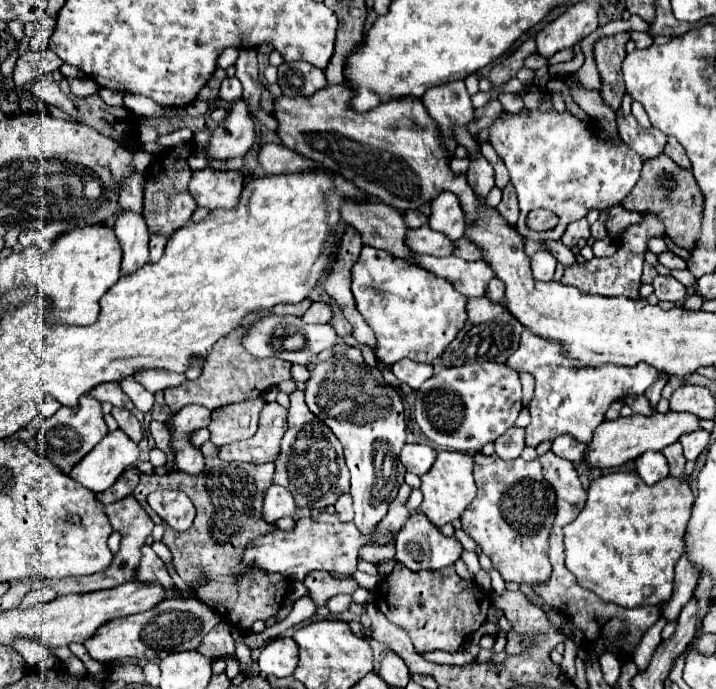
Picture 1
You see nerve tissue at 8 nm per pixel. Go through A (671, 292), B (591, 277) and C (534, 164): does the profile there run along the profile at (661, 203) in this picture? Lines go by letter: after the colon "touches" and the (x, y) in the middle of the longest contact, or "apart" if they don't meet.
A: apart
B: touches (657, 219)
C: touches (634, 185)

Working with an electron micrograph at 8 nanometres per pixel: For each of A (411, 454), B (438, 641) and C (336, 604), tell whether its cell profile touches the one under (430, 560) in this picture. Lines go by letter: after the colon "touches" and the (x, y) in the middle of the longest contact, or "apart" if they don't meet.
A: apart
B: touches (422, 569)
C: apart

